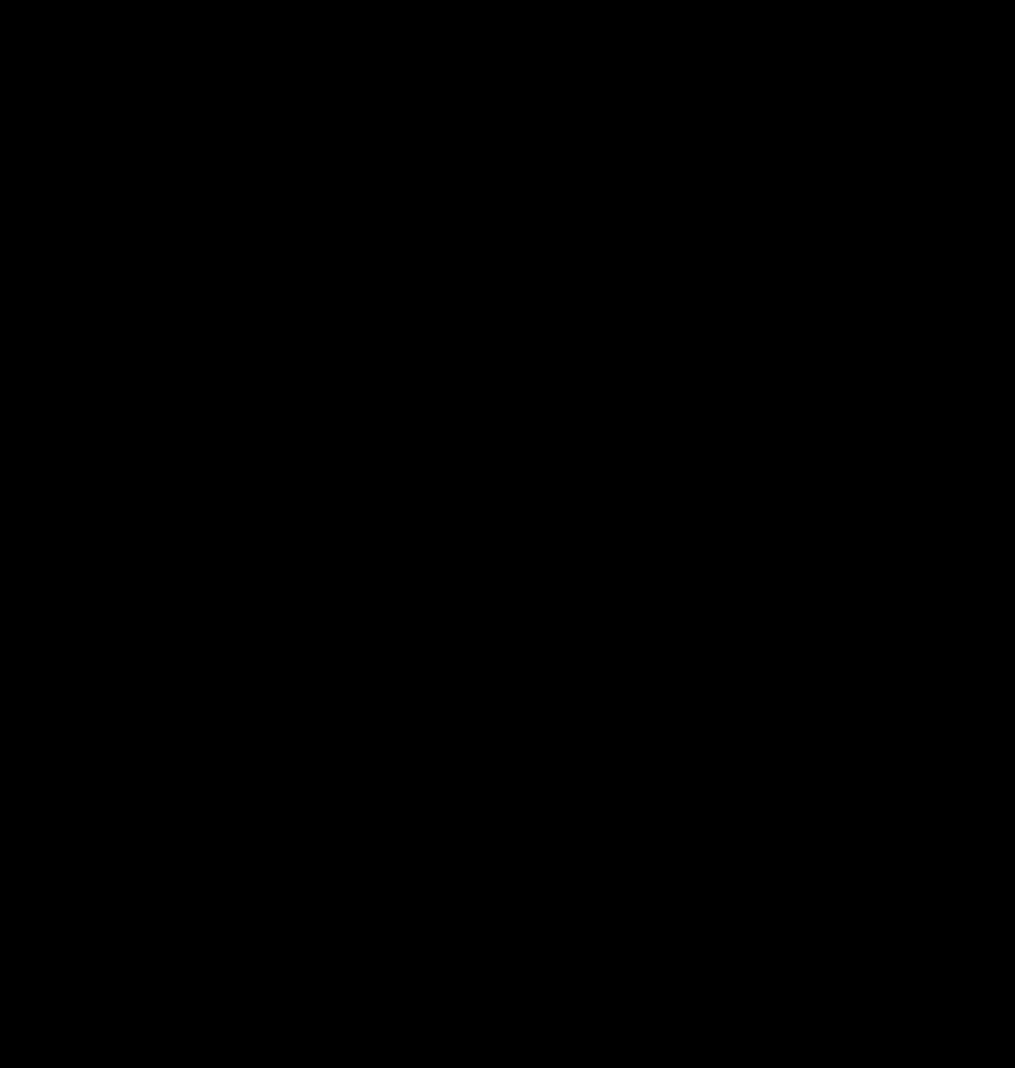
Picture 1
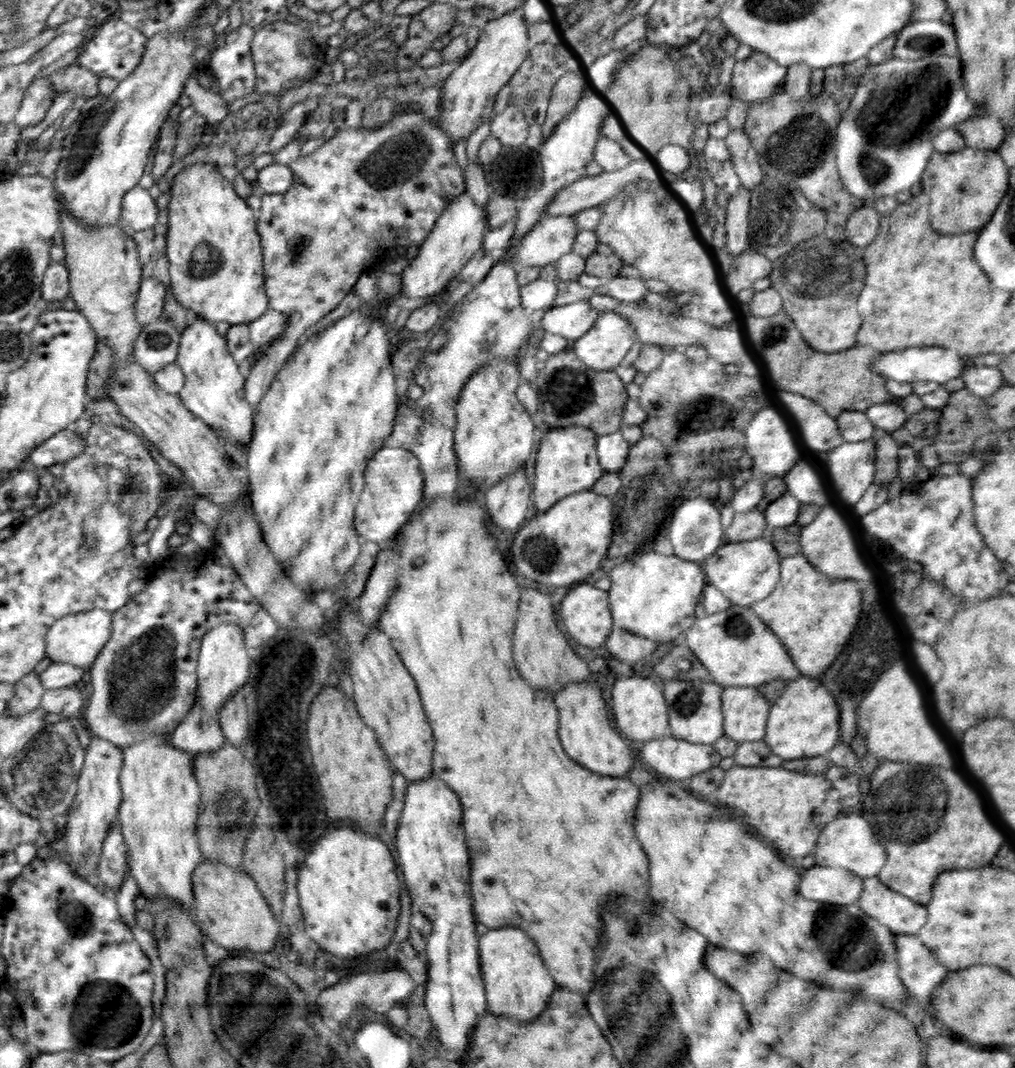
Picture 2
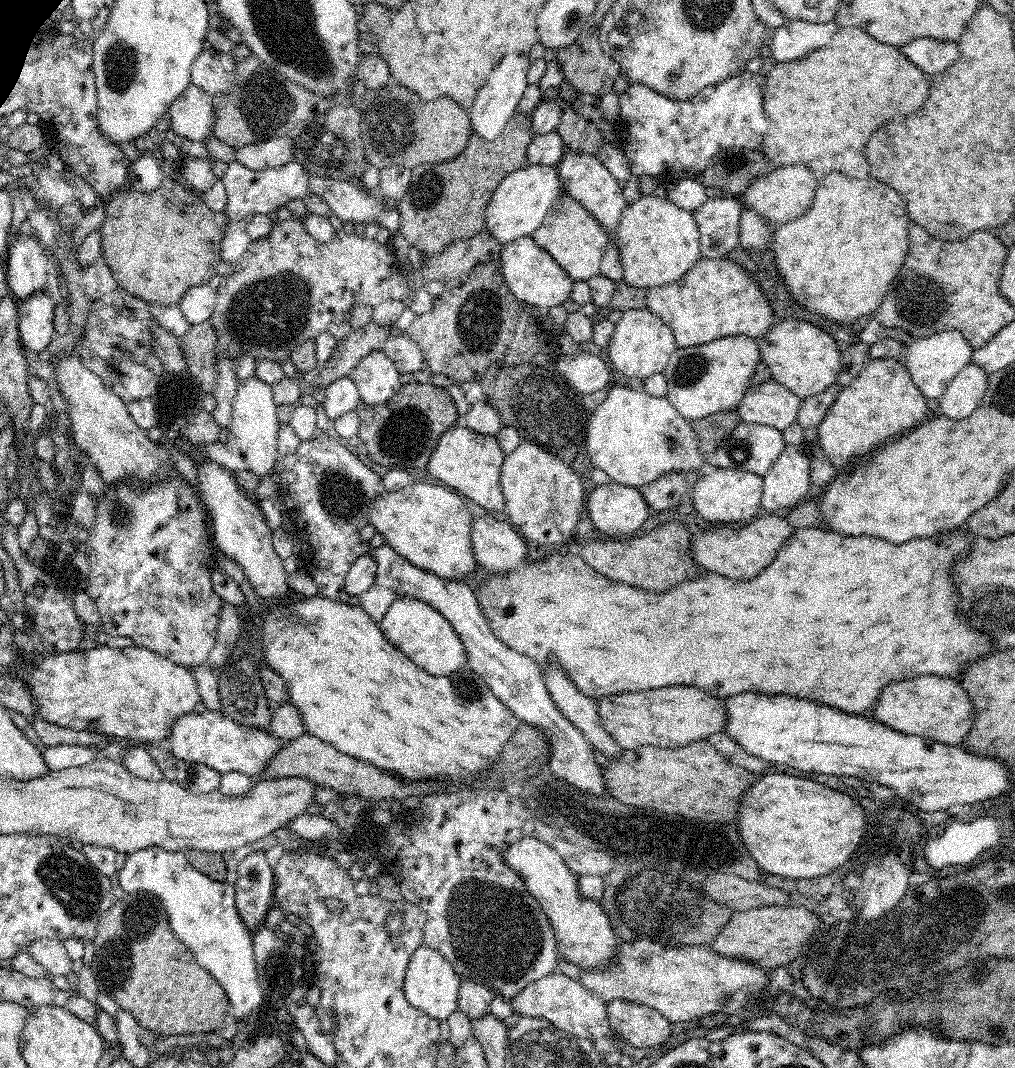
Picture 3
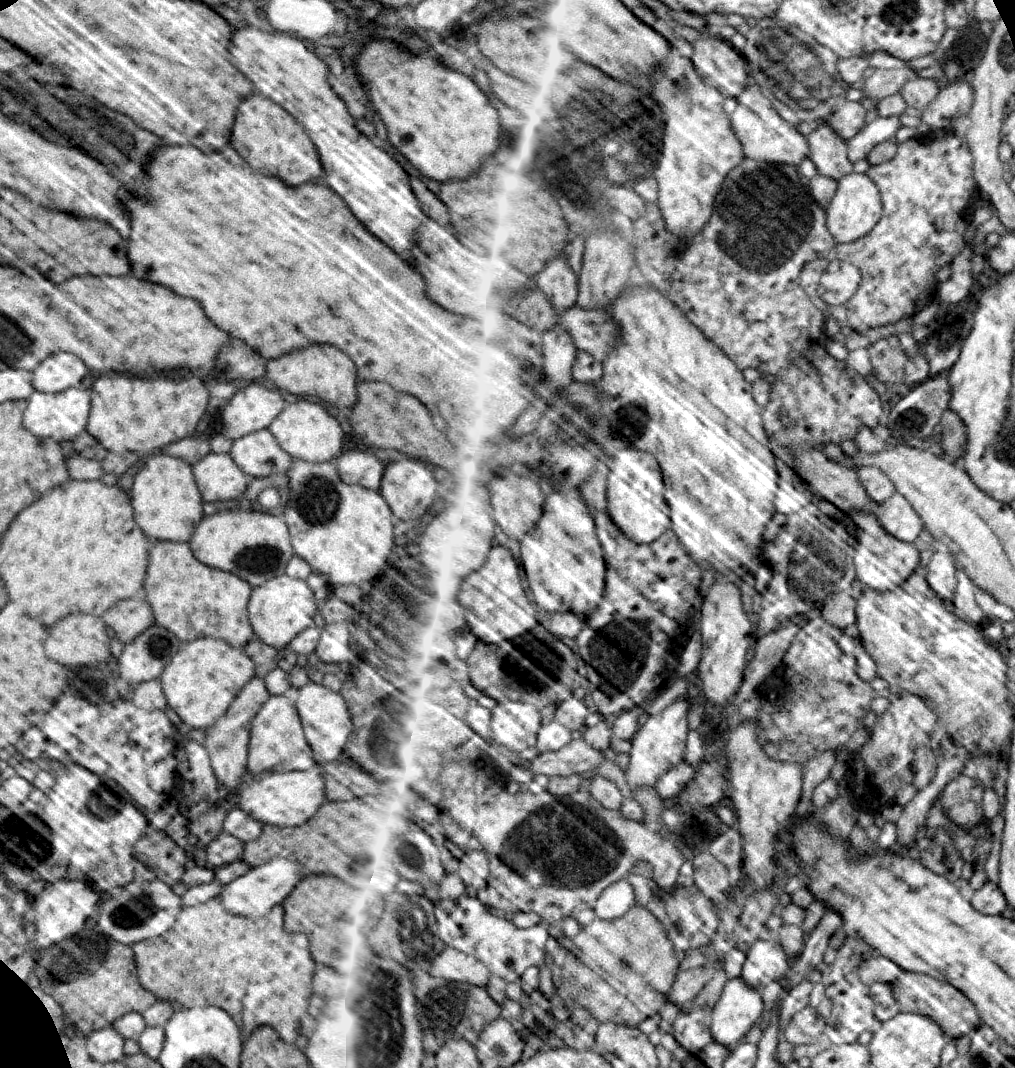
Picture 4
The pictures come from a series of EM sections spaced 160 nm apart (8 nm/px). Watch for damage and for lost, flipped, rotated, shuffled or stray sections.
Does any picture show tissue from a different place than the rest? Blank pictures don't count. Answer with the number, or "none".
none

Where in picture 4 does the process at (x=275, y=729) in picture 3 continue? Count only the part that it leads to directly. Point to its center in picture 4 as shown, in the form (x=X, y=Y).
(x=738, y=283)

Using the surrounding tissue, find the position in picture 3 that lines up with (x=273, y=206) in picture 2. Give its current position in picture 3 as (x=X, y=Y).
(x=114, y=629)

